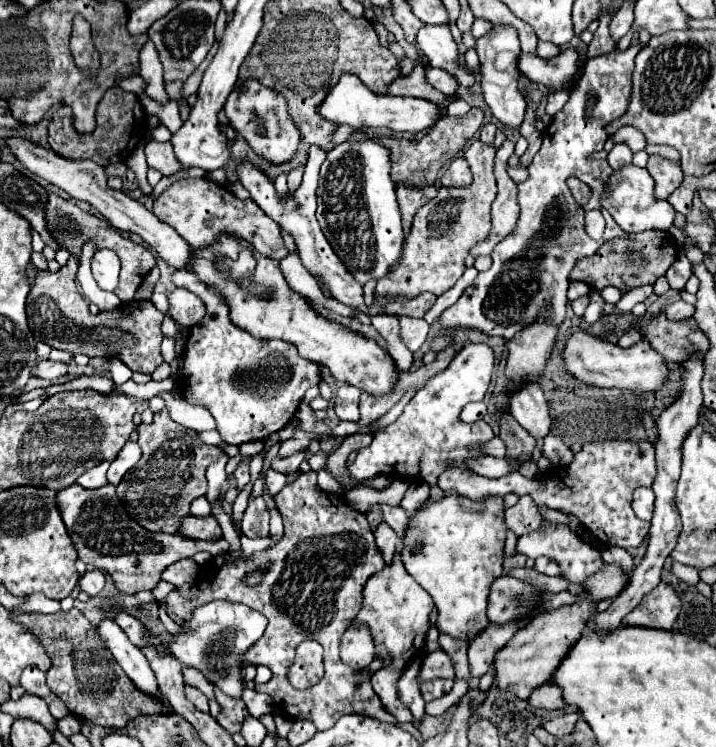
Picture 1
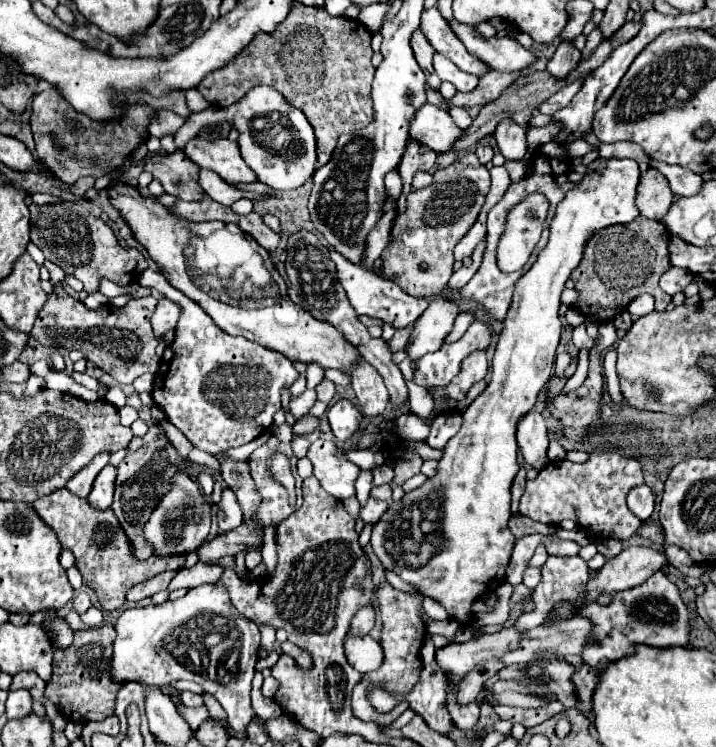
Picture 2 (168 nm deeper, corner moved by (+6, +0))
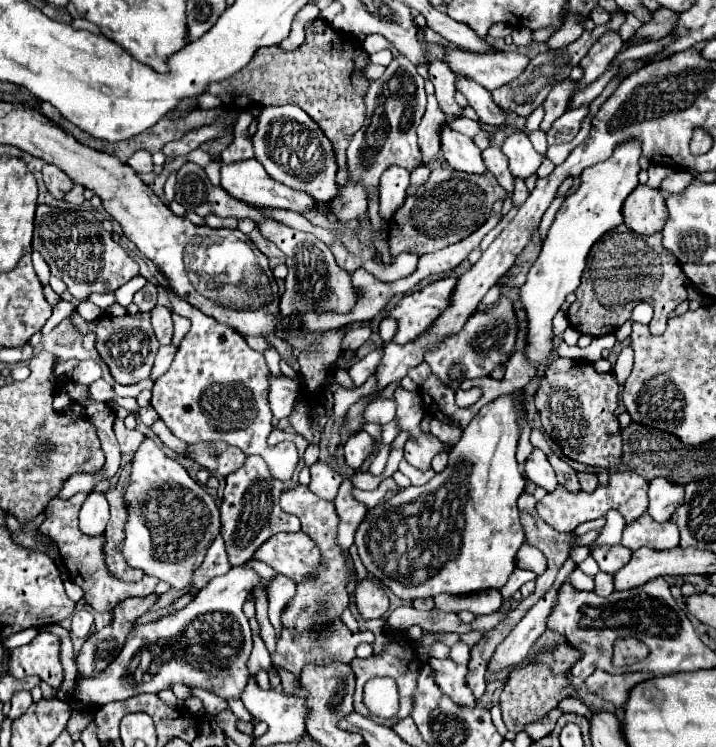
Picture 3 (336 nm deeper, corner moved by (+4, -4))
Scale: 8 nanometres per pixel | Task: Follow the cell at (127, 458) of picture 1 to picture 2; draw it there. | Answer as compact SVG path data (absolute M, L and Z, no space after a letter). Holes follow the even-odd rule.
M107 465L103 467L103 471L97 475L95 483L93 483L93 489L91 493L87 495L87 501L91 507L99 509L99 511L105 511L111 507L113 503L113 485L115 485L115 475L117 475L117 469Z

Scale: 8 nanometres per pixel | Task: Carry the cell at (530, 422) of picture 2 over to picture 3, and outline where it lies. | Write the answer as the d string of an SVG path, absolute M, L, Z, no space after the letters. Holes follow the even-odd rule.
M533 449L531 455L527 457L525 465L525 475L529 481L533 481L535 485L547 489L547 491L553 491L553 487L557 487L557 479L555 479L555 471L553 467L549 465L547 461L547 455L541 451L541 449Z

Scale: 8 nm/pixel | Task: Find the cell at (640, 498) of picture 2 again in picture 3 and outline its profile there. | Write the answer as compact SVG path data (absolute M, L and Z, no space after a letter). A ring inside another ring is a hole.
M653 479L649 483L649 507L647 507L647 513L663 523L669 519L669 515L681 505L681 499L683 499L683 487L681 485L675 485L667 479Z

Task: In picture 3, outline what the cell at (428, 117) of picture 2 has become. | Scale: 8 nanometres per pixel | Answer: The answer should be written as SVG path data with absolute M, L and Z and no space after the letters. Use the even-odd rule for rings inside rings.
M449 123L441 125L439 129L441 137L441 151L445 155L445 161L457 169L457 171L467 171L467 173L485 173L485 165L481 159L481 149L475 147L473 139L453 131Z

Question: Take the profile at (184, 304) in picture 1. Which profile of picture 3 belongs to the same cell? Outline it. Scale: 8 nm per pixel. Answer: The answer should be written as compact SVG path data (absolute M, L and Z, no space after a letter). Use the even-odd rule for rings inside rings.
M153 307L151 309L151 323L157 335L157 341L161 345L169 345L171 343L171 335L173 335L173 321L171 321L171 311L167 307Z

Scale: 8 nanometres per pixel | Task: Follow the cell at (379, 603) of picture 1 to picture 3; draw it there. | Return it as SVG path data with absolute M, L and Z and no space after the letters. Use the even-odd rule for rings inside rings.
M391 631L391 633L387 633L387 645L385 645L385 649L383 649L381 653L371 655L371 657L367 657L367 659L355 657L355 659L351 661L351 667L353 667L355 677L357 677L355 713L359 713L359 715L363 715L363 717L369 717L369 715L371 715L371 713L365 709L363 701L361 701L361 699L363 699L363 697L361 697L361 689L363 689L363 685L365 685L365 681L369 681L369 679L373 679L373 677L393 677L395 683L397 683L397 687L399 687L399 695L401 695L401 709L399 709L399 713L397 713L395 717L391 717L391 719L379 719L379 717L371 717L371 719L373 719L375 723L385 725L385 727L393 727L399 719L411 715L411 711L413 711L413 695L415 695L415 689L417 689L417 677L419 677L421 661L419 661L419 655L417 655L417 651L415 651L413 641L407 637L405 631Z

